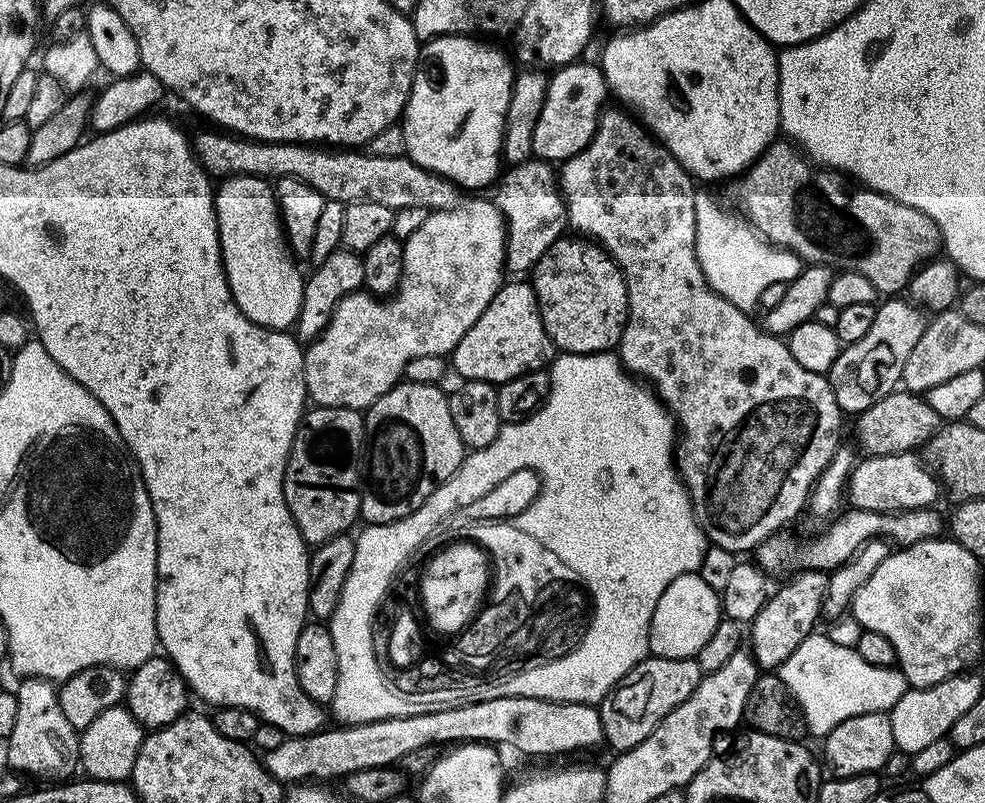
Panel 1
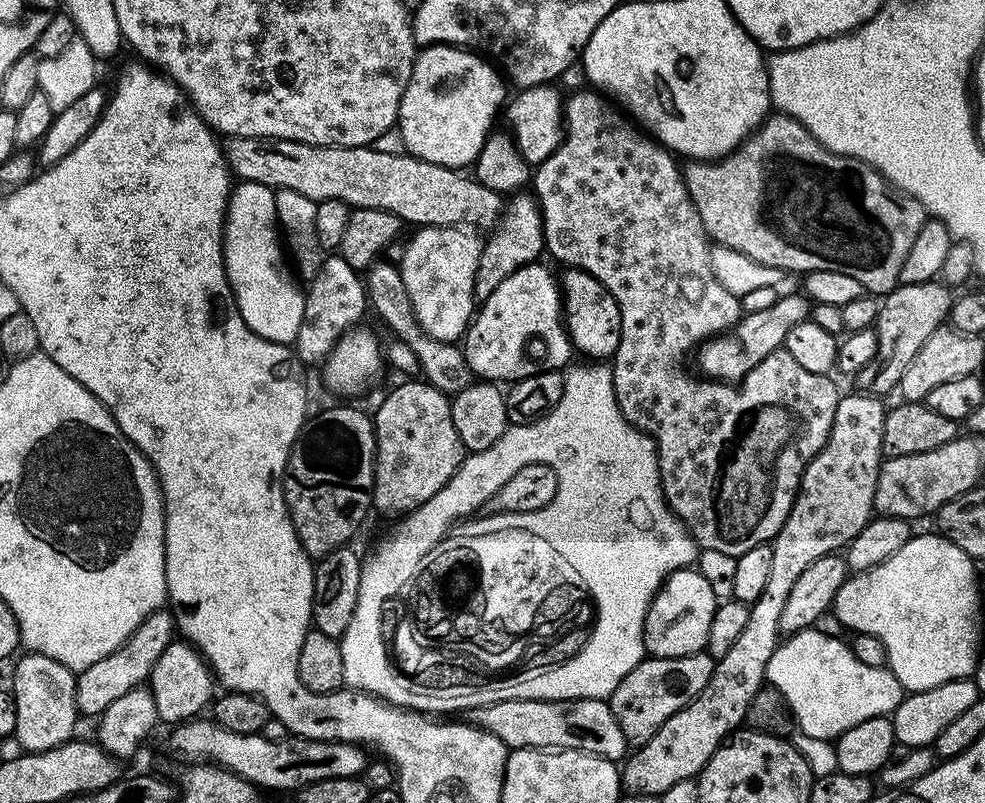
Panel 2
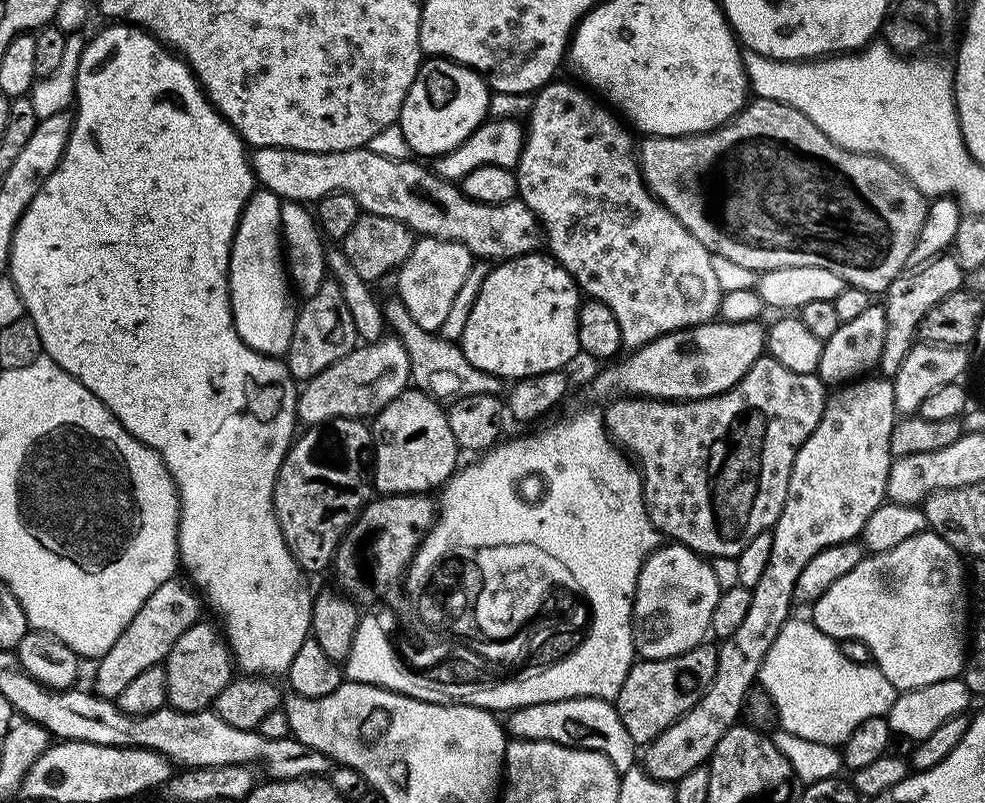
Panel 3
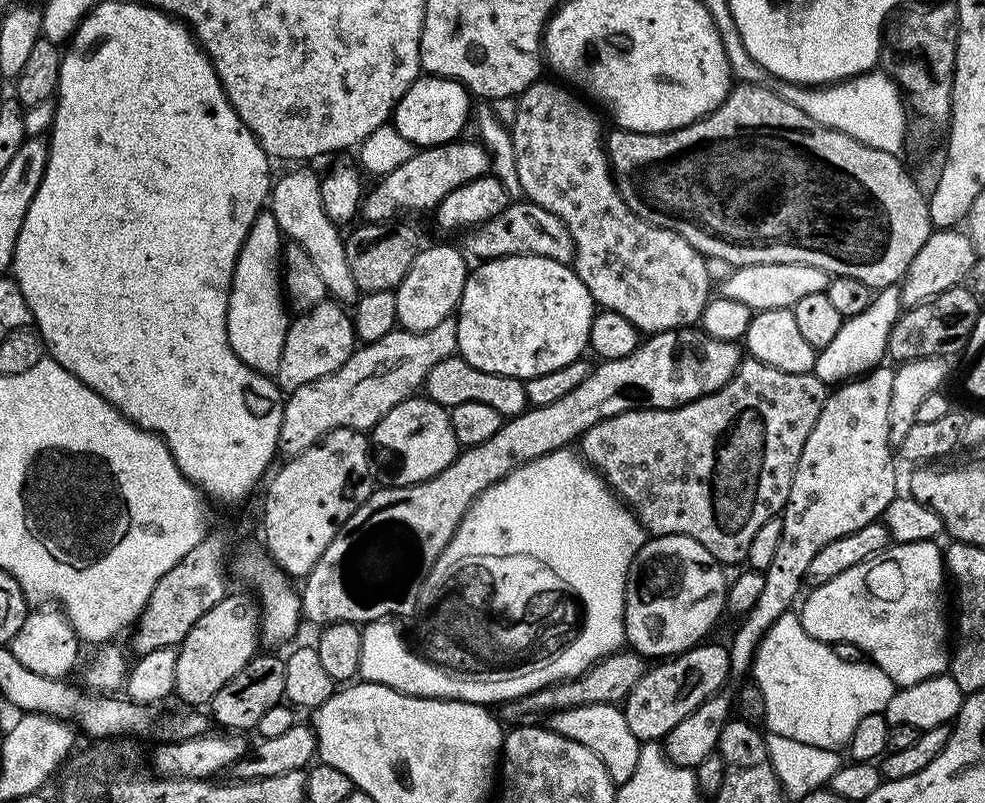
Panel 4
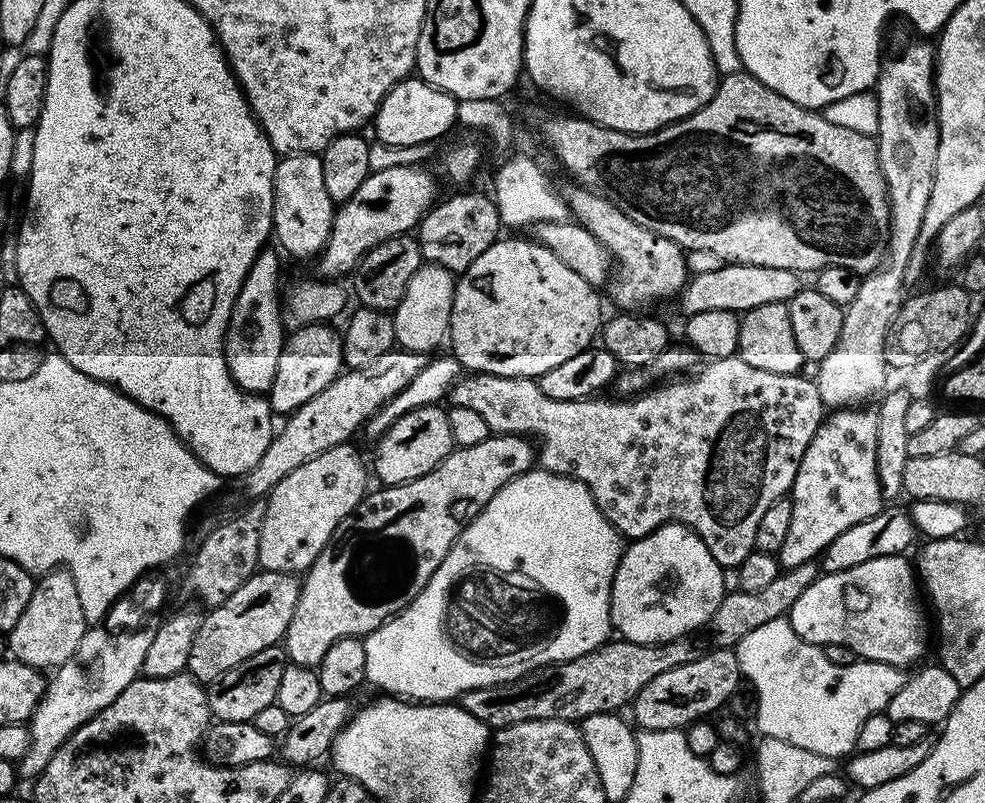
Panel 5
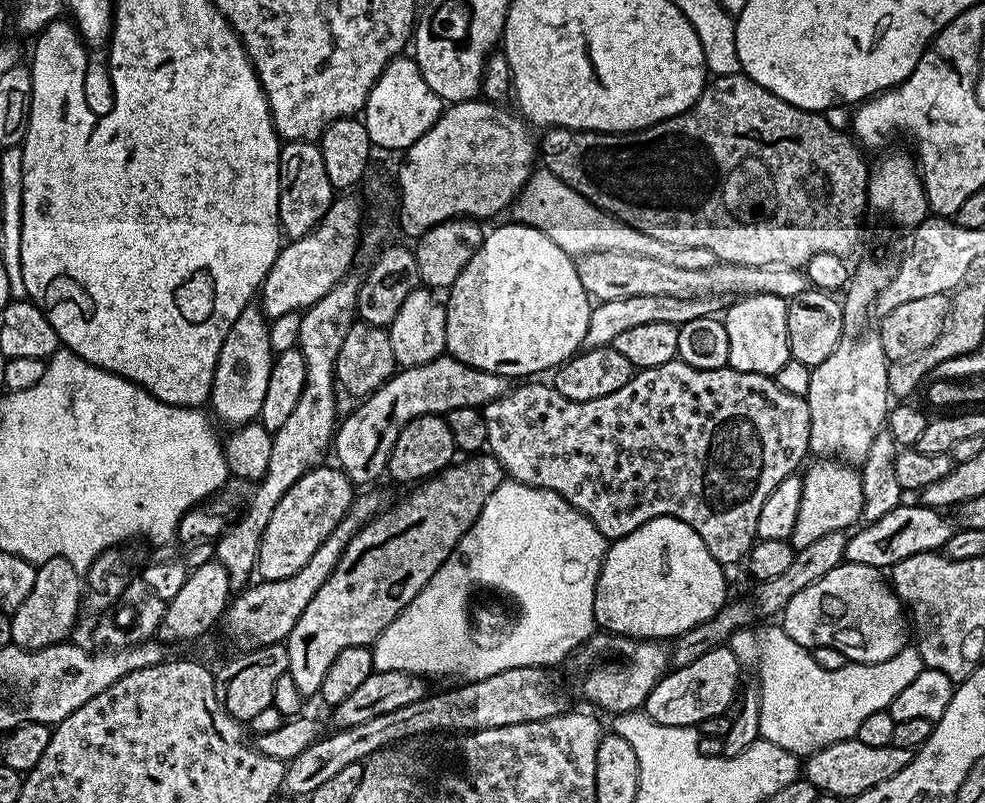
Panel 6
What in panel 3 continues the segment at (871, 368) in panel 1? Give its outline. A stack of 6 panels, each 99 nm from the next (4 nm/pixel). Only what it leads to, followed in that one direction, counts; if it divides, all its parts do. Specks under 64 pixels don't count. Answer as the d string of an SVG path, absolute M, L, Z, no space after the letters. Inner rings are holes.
M945 254L934 258L915 270L905 271L889 286L886 299L883 301L886 322L886 338L882 347L882 354L878 365L881 377L891 378L898 374L898 366L902 366L902 358L917 343L922 318L935 304L942 302L950 294L961 291L964 287L965 270L956 260L955 255Z

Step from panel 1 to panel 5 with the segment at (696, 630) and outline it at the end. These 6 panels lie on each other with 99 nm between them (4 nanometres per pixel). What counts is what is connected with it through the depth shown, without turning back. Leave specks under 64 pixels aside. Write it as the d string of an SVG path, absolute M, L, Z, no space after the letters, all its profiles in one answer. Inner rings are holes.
M663 524L650 535L633 540L625 547L614 574L610 594L612 627L623 639L639 644L661 644L682 634L690 634L695 628L705 624L714 610L718 610L722 595L720 575L720 563L712 557L710 550L706 550L702 538L698 538L682 524Z

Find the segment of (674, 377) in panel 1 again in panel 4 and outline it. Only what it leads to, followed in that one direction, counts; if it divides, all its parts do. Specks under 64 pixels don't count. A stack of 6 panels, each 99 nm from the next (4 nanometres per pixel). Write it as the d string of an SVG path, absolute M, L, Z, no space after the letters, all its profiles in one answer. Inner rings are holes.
M547 78L535 80L525 92L520 93L518 99L515 101L515 104L517 103L516 113L512 116L510 131L512 133L512 145L514 146L514 158L516 159L516 173L518 174L518 182L520 183L520 192L527 199L531 200L533 204L542 206L542 210L550 210L550 214L558 214L558 218L562 218L566 230L570 230L570 238L576 247L574 257L576 277L584 283L586 290L590 290L593 301L603 311L622 314L622 318L626 318L626 322L630 322L641 334L665 332L671 328L687 328L695 325L699 321L710 299L710 293L708 291L711 288L713 291L714 288L714 281L708 275L708 260L697 248L690 246L690 242L686 242L686 238L682 238L674 230L659 228L656 224L651 224L642 218L638 218L638 214L634 214L628 209L626 202L620 196L620 191L616 188L616 180L612 176L612 166L608 162L608 154L606 151L606 132L605 129L600 129L599 118L579 100L581 97L571 87L565 86L555 79L552 80L547 80ZM744 358L741 359L736 373L732 375L731 382L722 386L714 394L698 398L689 404L682 404L679 408L635 408L633 412L623 412L614 418L606 418L584 432L578 441L578 452L599 472L621 501L631 508L636 521L644 527L649 537L689 536L694 538L694 542L702 542L702 546L706 546L706 550L710 550L710 554L714 554L714 558L719 560L721 565L729 566L728 564L736 564L739 560L740 563L747 561L750 542L754 539L754 534L758 534L762 522L783 513L784 503L787 502L790 494L790 482L794 478L794 470L802 454L802 446L806 446L806 438L810 438L810 430L814 430L814 422L818 422L818 414L822 414L824 399L828 397L829 391L829 385L820 381L812 372L790 374L774 366L766 366L757 360Z

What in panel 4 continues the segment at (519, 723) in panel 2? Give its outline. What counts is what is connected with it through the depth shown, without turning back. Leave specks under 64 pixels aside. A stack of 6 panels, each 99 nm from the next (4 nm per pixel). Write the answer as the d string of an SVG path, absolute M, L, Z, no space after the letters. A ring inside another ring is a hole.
M617 705L574 706L552 713L547 717L546 724L553 732L562 734L574 742L582 742L582 746L594 750L594 754L598 754L598 758L602 758L613 784L617 786L625 784L630 778L630 774L634 774L634 770L638 770L638 754L642 741L634 738L634 733L630 731L623 711Z

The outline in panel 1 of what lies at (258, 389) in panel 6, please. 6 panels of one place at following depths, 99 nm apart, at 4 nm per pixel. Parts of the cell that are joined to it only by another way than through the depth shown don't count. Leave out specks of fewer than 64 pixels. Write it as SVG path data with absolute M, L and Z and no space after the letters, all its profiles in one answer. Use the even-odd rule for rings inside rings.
M229 176L219 181L214 192L216 221L220 235L220 256L224 260L224 273L237 306L255 324L264 328L288 330L295 325L304 293L305 277L296 269L297 257L293 255L281 224L273 185L262 176Z

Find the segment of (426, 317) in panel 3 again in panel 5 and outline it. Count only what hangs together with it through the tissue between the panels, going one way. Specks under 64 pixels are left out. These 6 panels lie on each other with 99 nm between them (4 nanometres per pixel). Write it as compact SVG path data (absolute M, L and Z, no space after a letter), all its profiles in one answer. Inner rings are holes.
M427 262L421 263L414 278L410 278L410 286L406 286L406 294L402 294L402 302L395 308L392 316L396 343L399 347L405 348L407 352L432 354L437 351L435 348L443 340L445 343L456 282L457 277L447 272L442 266Z

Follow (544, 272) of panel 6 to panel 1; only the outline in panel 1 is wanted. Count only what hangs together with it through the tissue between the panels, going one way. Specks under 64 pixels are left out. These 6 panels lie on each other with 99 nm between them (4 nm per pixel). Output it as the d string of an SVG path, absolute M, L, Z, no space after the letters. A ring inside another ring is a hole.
M520 278L513 280L516 280L513 284L511 282L501 284L500 289L494 294L490 306L486 306L486 310L482 310L482 318L478 318L478 322L474 322L474 326L470 326L470 330L466 330L466 338L462 338L462 342L458 342L456 349L450 353L451 371L457 372L461 381L481 380L499 386L510 382L510 378L518 378L527 372L538 372L551 365L554 359L554 349L542 326L540 307L531 283L524 281L523 284L520 281L523 279Z

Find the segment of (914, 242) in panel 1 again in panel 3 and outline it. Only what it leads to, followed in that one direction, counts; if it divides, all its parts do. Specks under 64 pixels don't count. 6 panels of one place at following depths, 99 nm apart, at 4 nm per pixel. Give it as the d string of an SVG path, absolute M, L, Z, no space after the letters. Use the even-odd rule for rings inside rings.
M752 98L737 116L712 132L699 132L693 136L648 136L645 141L638 148L640 173L644 175L644 181L656 199L666 205L670 214L674 214L682 222L682 226L686 226L690 234L694 234L694 238L698 238L698 242L702 242L702 246L706 246L706 250L713 256L730 258L730 262L738 262L738 266L746 266L746 270L754 270L757 274L790 266L822 266L838 274L845 285L873 294L884 294L908 268L910 250L914 250L914 242L918 242L922 222L928 217L929 201L924 193L919 192L889 160L871 156L868 152L851 152L838 146L830 138L826 138L826 134L822 134L822 130L818 130L818 126L814 126L814 122L806 118L806 114L782 102Z

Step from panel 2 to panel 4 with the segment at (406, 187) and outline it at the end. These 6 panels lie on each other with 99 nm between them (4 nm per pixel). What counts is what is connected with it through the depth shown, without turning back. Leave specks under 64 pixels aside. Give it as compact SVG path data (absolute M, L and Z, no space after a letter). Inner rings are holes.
M527 198L510 202L502 214L490 218L485 224L473 228L462 243L462 248L469 257L477 256L477 261L497 260L503 256L541 256L550 258L559 264L573 263L576 247L570 238L570 230L558 218L558 214L550 214L550 210L542 210L542 206L533 204Z

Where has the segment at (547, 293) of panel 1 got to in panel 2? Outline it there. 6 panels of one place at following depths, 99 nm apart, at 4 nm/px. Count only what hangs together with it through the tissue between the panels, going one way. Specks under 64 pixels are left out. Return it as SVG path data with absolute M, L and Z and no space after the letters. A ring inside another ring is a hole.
M568 268L565 276L559 277L562 297L562 315L564 329L568 332L568 341L581 357L591 358L596 362L607 361L618 350L618 338L622 330L622 318L618 302L602 282L580 268Z

